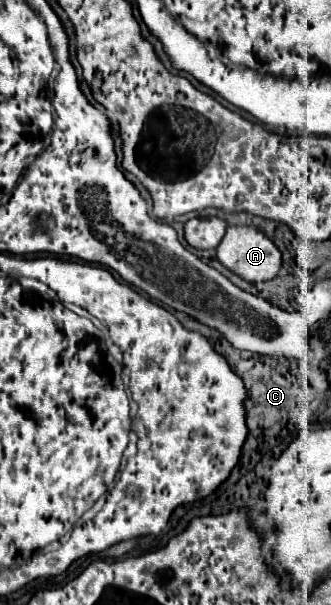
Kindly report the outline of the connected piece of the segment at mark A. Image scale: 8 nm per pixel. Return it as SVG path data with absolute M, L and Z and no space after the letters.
M229 226L221 244L217 246L217 260L247 282L265 282L281 270L281 252L277 246L253 226Z

